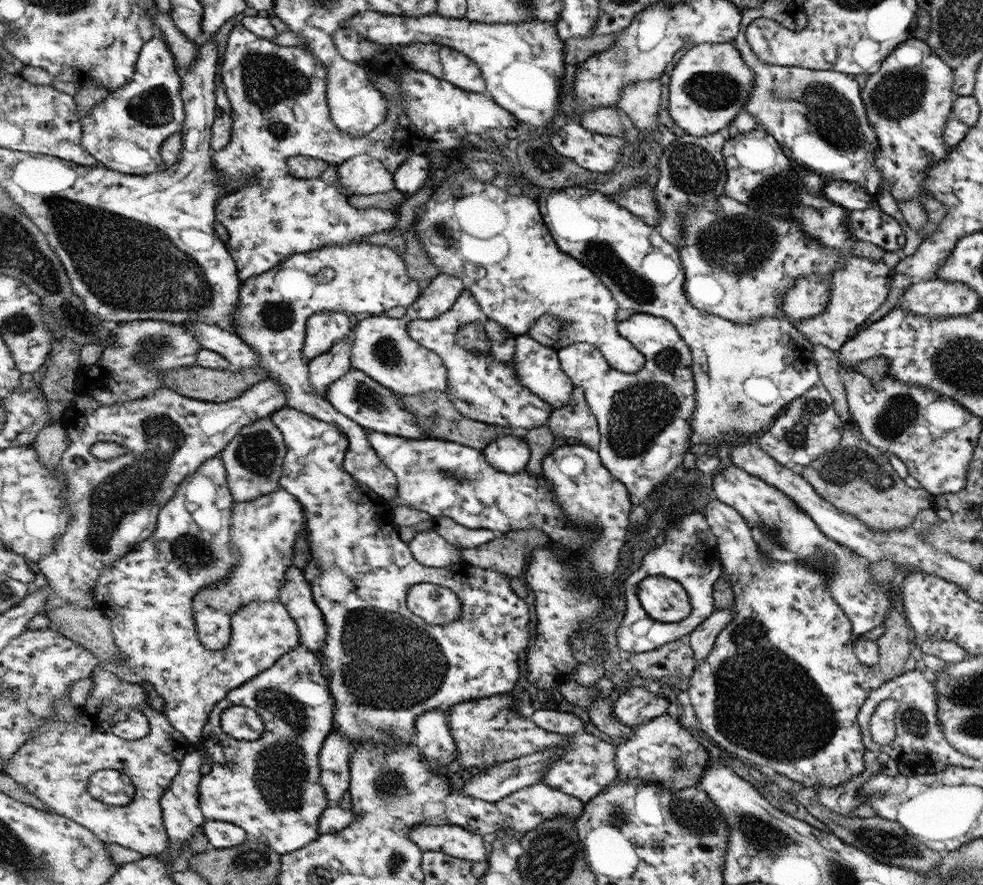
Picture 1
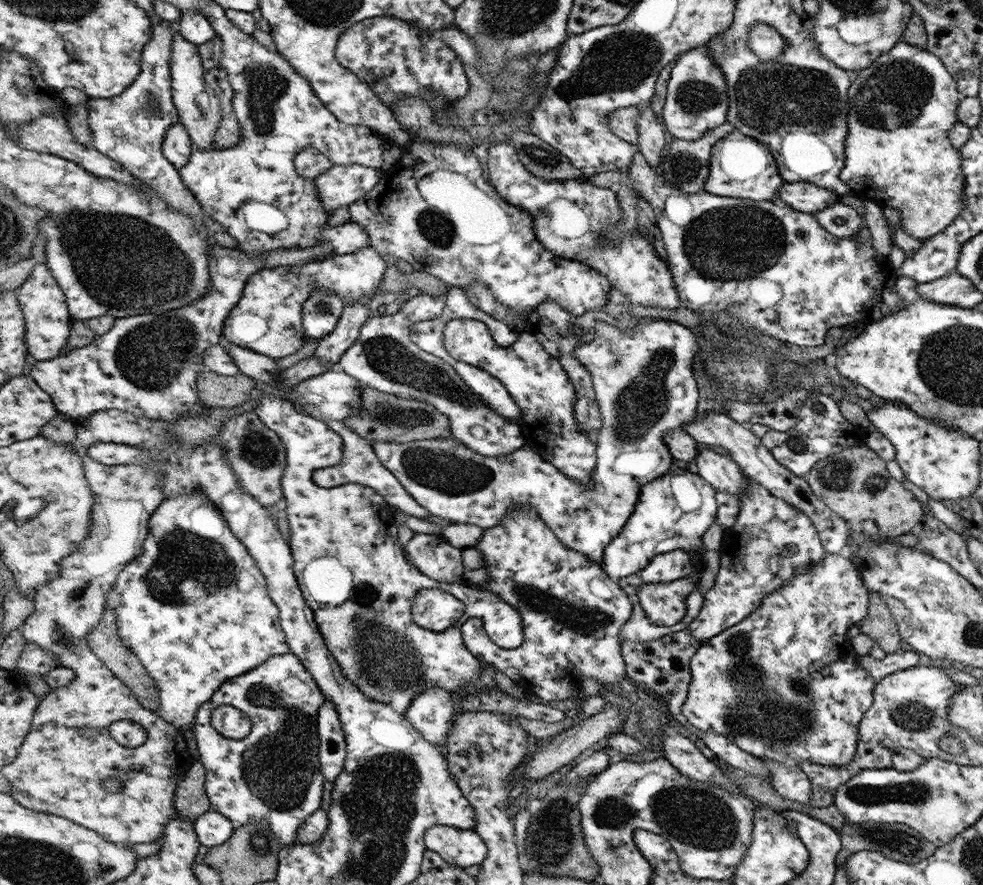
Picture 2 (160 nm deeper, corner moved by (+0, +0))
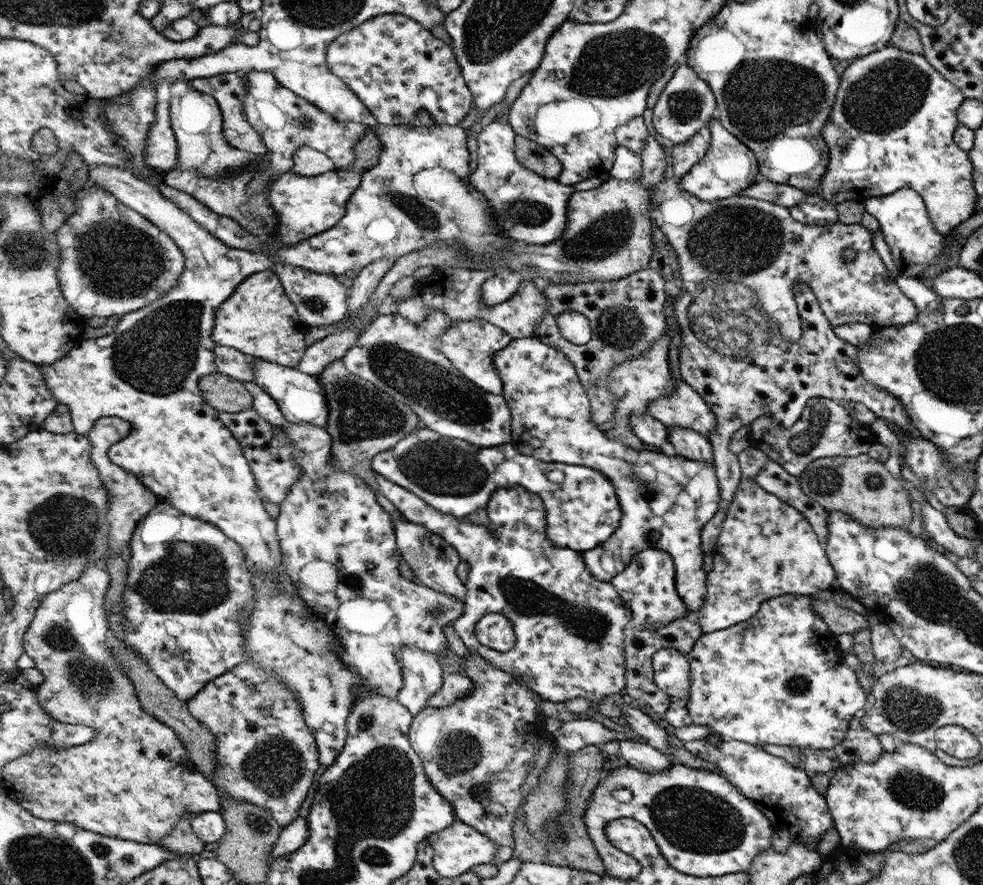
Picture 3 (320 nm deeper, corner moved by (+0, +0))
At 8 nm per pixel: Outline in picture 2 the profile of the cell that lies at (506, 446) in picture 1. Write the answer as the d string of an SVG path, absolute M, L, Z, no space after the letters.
M421 294L404 303L397 314L379 315L363 324L355 346L342 356L344 372L366 385L386 394L427 403L449 418L451 436L482 456L501 457L526 446L526 436L518 422L496 414L490 406L452 368L451 364L424 352L411 340L412 328L424 319L442 315L447 295Z

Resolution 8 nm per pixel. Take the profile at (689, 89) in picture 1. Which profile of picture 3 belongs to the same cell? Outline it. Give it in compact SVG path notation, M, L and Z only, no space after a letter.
M682 61L649 113L654 130L674 144L686 143L710 123L717 112L717 99L710 83L700 78L696 70Z

